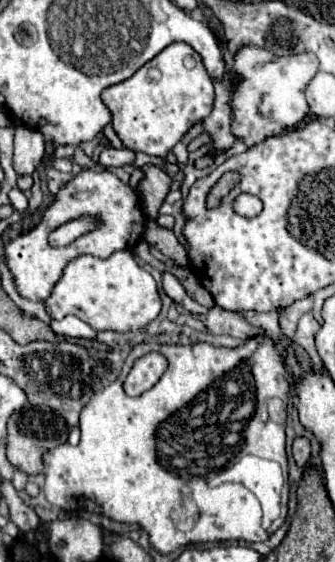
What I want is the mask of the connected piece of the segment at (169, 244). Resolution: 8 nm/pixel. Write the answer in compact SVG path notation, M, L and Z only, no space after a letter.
M149 219L149 223L147 223L145 241L149 241L151 247L159 249L163 255L173 259L175 265L189 267L189 253L187 253L187 249L179 243L179 239L173 235L173 231L159 227L153 219Z

